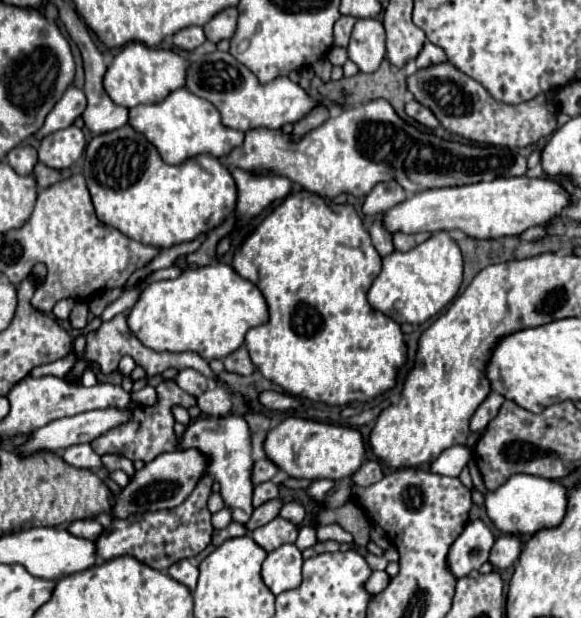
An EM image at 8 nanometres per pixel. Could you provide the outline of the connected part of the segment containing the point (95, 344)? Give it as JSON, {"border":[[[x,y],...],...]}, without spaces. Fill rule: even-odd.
{"border":[[[117,314],[113,320],[103,322],[101,328],[91,331],[86,335],[85,354],[83,354],[83,356],[77,356],[77,354],[75,354],[75,366],[69,370],[69,374],[67,374],[63,380],[69,382],[69,384],[73,384],[77,378],[83,376],[83,372],[85,372],[87,368],[91,368],[91,364],[97,364],[99,370],[101,370],[101,374],[111,374],[111,372],[117,370],[119,360],[121,360],[125,354],[131,356],[131,358],[137,362],[137,366],[145,368],[147,376],[155,376],[155,374],[157,374],[157,368],[159,368],[159,374],[161,374],[163,370],[167,370],[167,368],[177,368],[177,370],[195,368],[195,370],[199,370],[203,376],[215,378],[215,374],[211,372],[209,364],[207,364],[201,356],[197,356],[195,352],[171,354],[171,352],[153,352],[151,348],[145,348],[145,346],[129,332],[129,328],[127,328],[127,324],[125,324],[125,314]]]}

